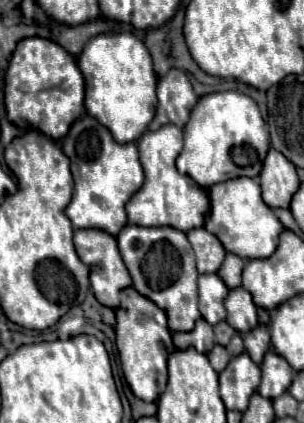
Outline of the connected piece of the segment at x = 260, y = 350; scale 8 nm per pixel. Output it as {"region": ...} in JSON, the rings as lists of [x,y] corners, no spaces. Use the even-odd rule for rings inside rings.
{"region":[[[259,324],[255,330],[247,332],[243,336],[243,342],[245,342],[245,350],[247,354],[251,354],[251,360],[255,364],[261,364],[265,352],[269,350],[271,346],[271,336],[269,336],[269,328],[265,324]]]}

